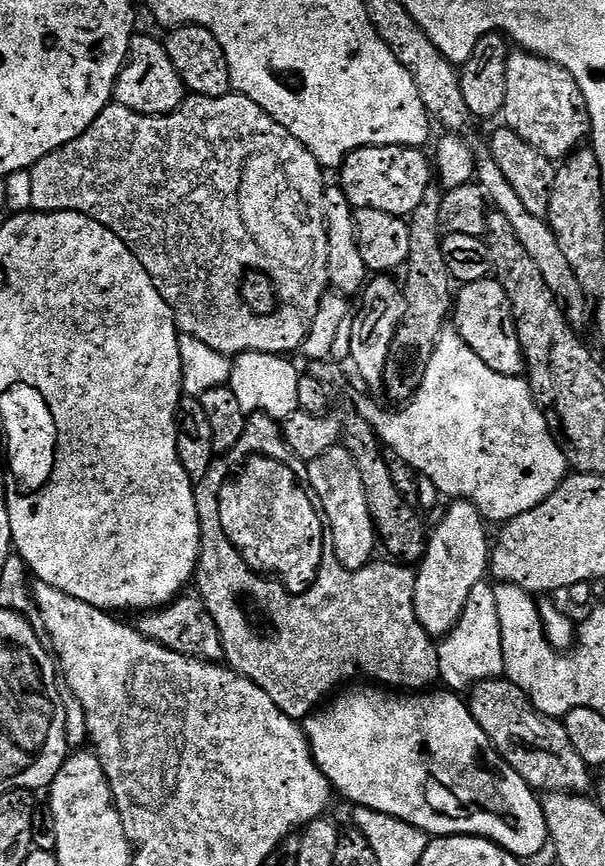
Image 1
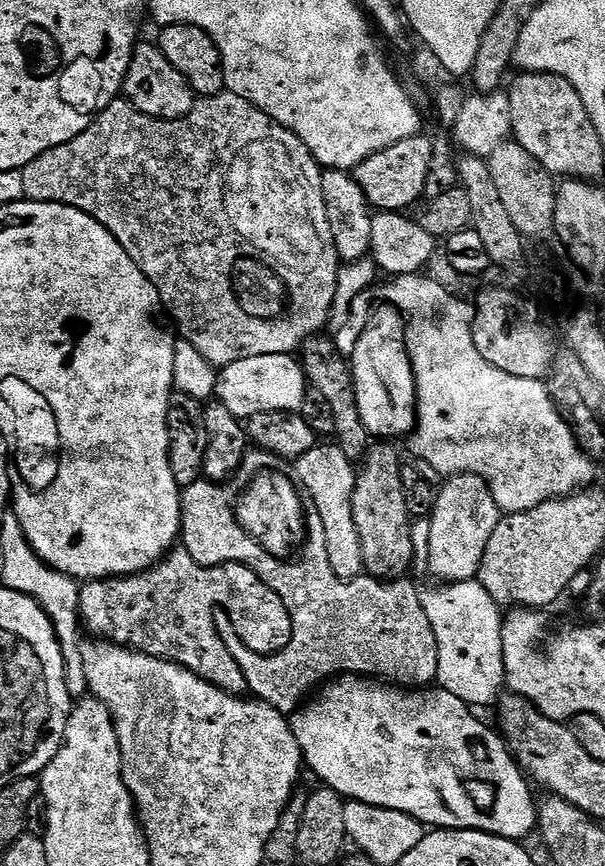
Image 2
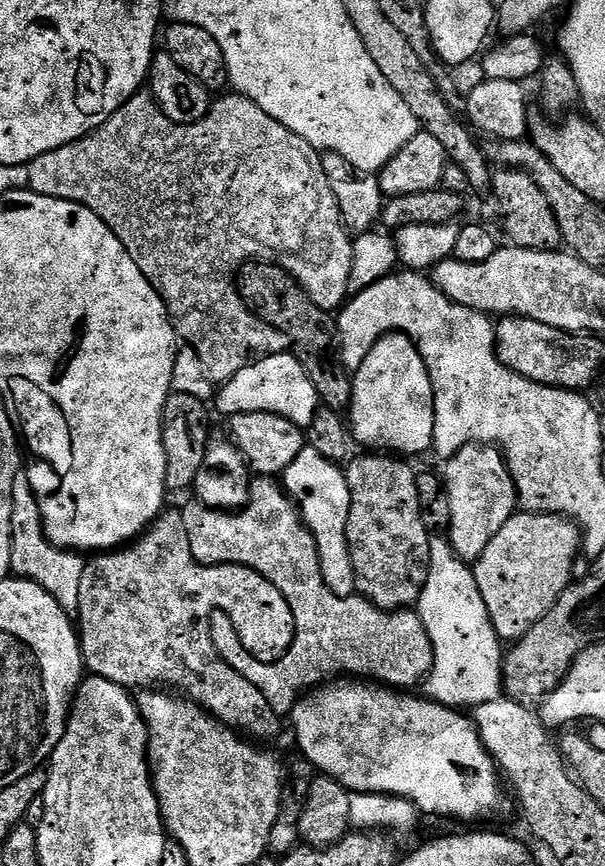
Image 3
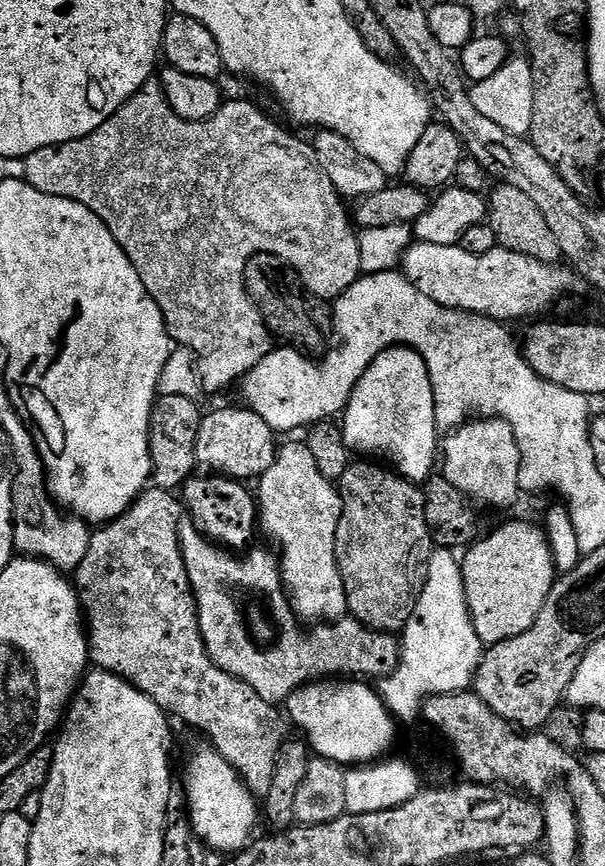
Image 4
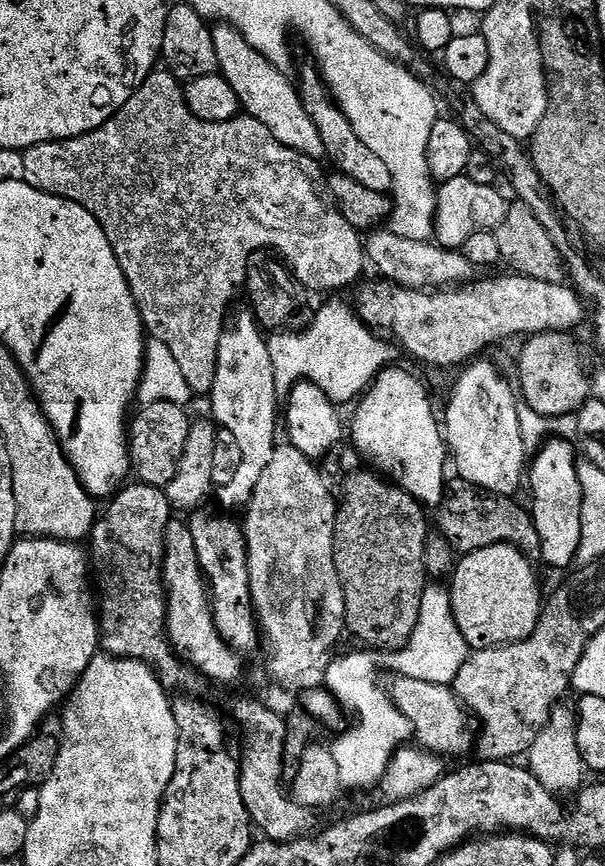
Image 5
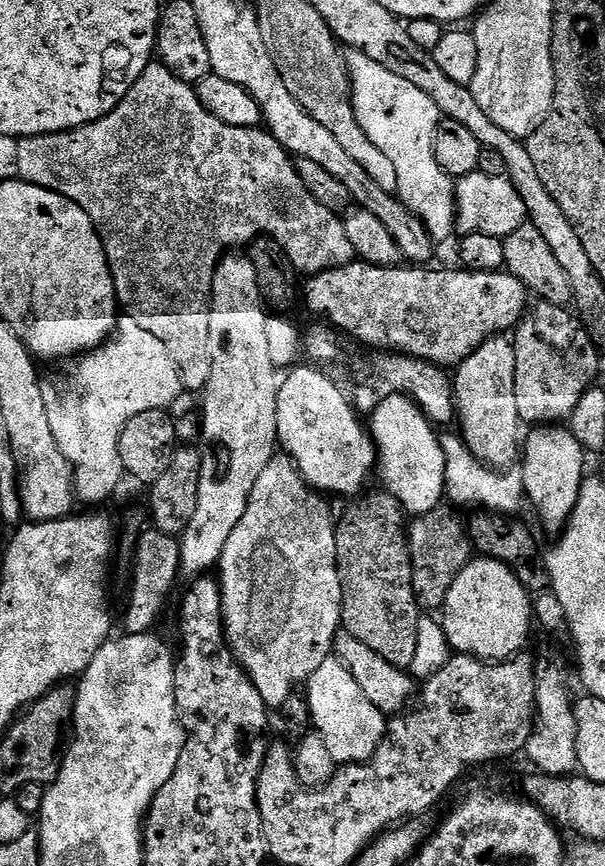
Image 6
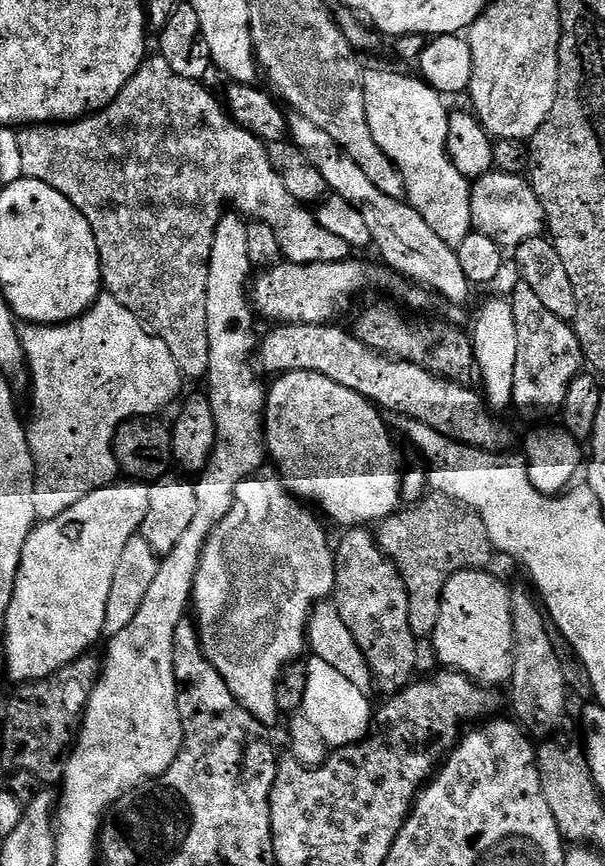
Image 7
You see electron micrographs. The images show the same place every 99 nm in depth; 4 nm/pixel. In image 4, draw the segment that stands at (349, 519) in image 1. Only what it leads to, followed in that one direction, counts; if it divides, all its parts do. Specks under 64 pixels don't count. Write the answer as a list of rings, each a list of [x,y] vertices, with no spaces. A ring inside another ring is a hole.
[[[298,442],[298,444],[288,444],[279,449],[274,458],[274,464],[266,470],[266,474],[259,477],[258,485],[260,484],[260,492],[258,491],[258,524],[274,543],[280,547],[278,551],[278,563],[280,565],[280,574],[282,577],[283,587],[286,589],[287,599],[292,599],[292,608],[297,612],[295,615],[299,617],[301,621],[304,620],[316,620],[312,622],[335,622],[348,612],[348,599],[346,598],[346,586],[342,586],[342,574],[338,570],[338,558],[336,557],[336,535],[338,534],[338,522],[342,518],[342,506],[343,502],[340,501],[340,494],[337,485],[333,481],[327,480],[322,476],[318,465],[314,462],[314,457],[310,454],[310,450],[307,448],[304,442]]]

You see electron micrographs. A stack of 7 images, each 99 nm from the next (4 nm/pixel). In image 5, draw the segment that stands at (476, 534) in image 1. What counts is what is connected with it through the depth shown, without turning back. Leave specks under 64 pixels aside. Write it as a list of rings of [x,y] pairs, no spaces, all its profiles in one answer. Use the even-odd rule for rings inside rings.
[[[484,358],[477,359],[460,374],[452,388],[448,409],[442,412],[444,443],[454,468],[456,464],[455,475],[496,496],[515,497],[526,476],[517,393],[508,389],[507,382]]]

